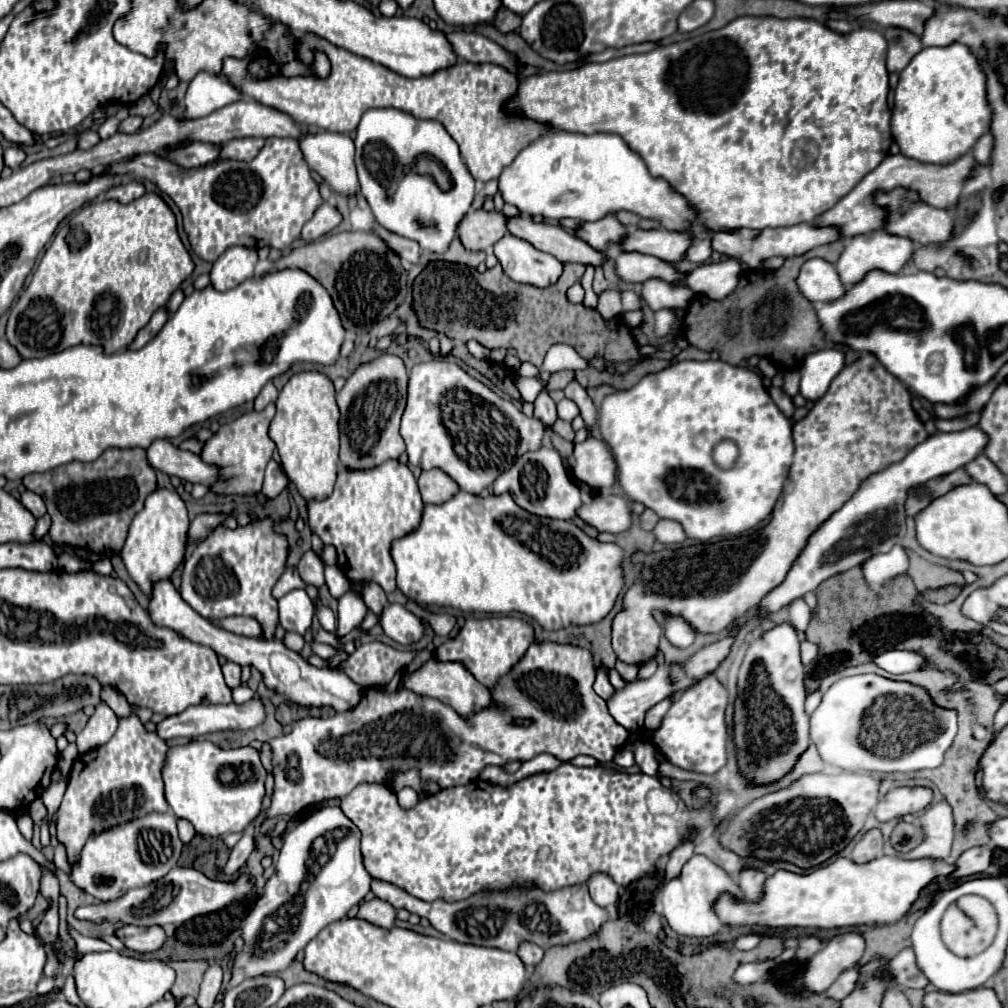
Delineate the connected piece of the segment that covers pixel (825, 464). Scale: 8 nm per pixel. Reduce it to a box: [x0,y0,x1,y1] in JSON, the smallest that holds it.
[612,356,928,664]

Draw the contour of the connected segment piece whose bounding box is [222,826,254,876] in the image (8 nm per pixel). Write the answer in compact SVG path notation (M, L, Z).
M248 826L244 830L244 836L240 838L240 842L230 850L230 858L228 858L226 866L222 868L222 872L228 874L228 876L234 874L234 872L238 872L246 864L252 848L254 848L254 830L252 830L252 826Z

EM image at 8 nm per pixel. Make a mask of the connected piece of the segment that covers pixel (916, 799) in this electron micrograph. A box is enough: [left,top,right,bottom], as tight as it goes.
[874,788,932,822]

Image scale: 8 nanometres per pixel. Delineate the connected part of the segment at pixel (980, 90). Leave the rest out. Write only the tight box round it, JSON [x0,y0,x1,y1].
[890,44,990,164]

